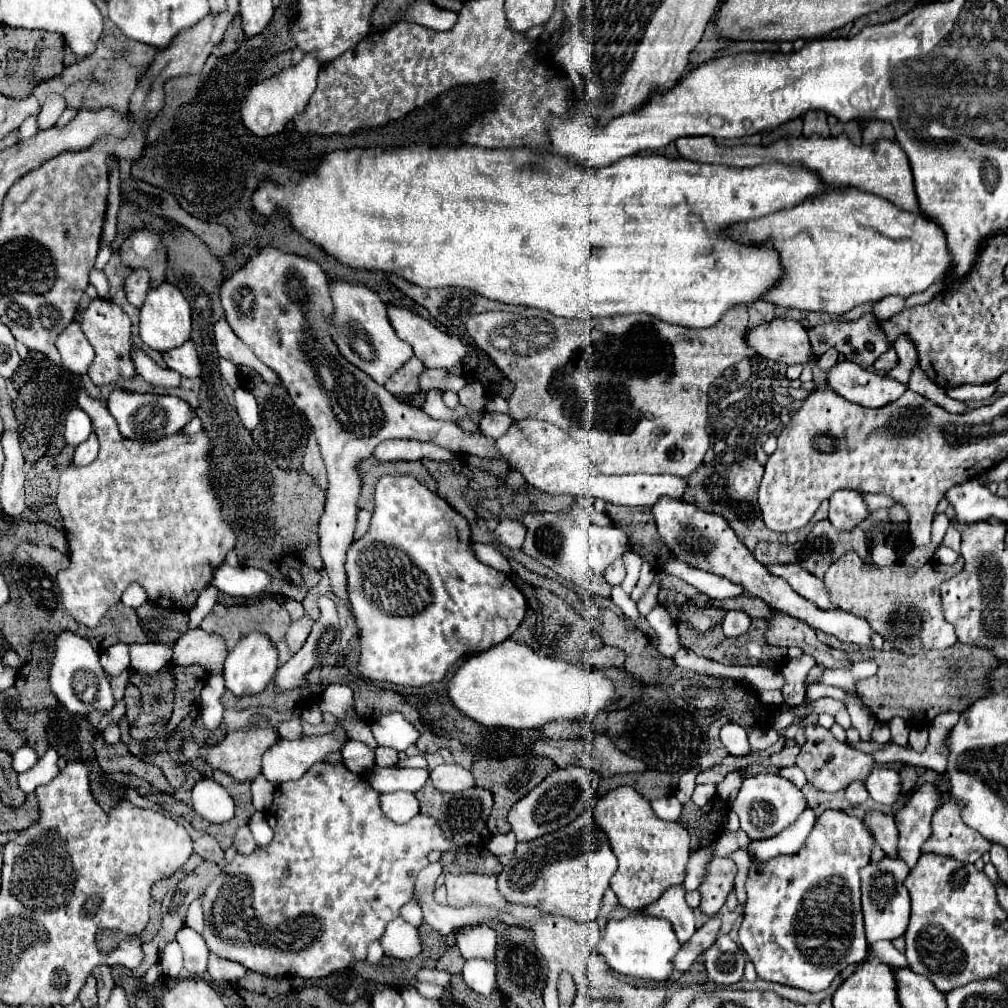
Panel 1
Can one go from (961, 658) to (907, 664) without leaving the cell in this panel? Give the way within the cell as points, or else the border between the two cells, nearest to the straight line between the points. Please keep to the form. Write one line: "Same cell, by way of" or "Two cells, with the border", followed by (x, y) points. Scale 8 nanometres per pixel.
Same cell, by way of (936, 673)

